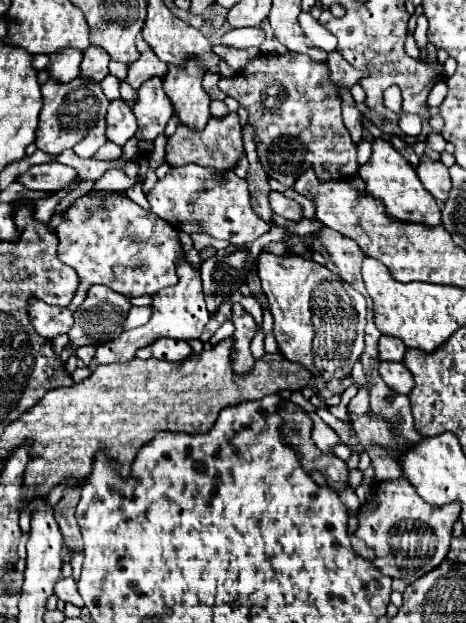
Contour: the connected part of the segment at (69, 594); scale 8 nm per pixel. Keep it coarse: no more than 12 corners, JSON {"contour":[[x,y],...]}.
{"contour":[[60,578],[54,594],[74,606],[84,606],[76,580]]}

